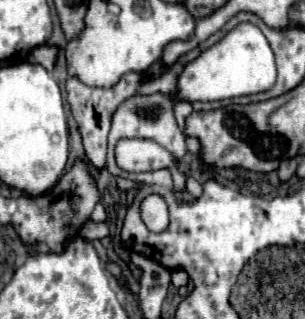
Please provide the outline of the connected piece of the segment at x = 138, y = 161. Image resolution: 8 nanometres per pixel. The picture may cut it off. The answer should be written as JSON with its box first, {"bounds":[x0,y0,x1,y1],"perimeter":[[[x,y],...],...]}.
{"bounds":[116,139,186,191],"perimeter":[[[120,139],[116,145],[116,163],[122,171],[140,173],[140,171],[156,171],[170,169],[174,179],[174,189],[182,191],[186,187],[186,177],[178,169],[178,161],[164,148],[151,140]]]}

